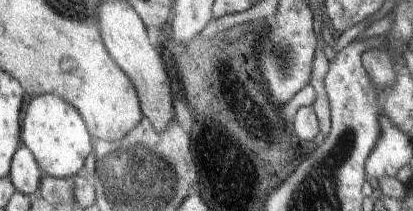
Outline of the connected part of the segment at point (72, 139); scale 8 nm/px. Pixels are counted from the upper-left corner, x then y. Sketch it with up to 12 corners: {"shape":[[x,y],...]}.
{"shape":[[64,97],[30,101],[23,145],[49,176],[75,178],[96,151]]}

